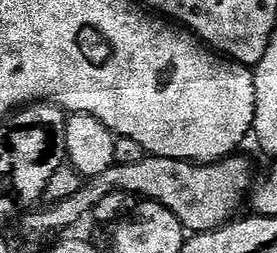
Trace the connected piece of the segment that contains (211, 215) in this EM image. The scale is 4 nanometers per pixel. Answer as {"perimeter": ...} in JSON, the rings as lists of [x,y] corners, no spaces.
{"perimeter":[[[146,155],[138,163],[114,164],[102,171],[102,175],[87,178],[74,195],[69,195],[53,205],[45,204],[43,207],[29,209],[19,218],[18,226],[20,225],[21,231],[28,237],[48,237],[51,233],[64,235],[67,234],[64,233],[67,229],[74,228],[79,221],[90,217],[98,207],[98,202],[106,199],[106,195],[123,193],[129,198],[162,203],[162,207],[178,215],[189,234],[210,233],[221,225],[229,224],[237,216],[236,208],[243,201],[245,204],[246,194],[254,184],[252,165],[240,156],[233,155],[211,163],[193,163]]]}

